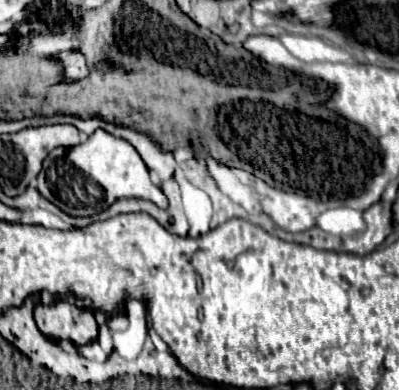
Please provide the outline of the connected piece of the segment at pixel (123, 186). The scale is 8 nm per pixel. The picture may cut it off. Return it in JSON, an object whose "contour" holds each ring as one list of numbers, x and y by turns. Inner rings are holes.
{"contour":[[97,128,85,142,71,148,53,148,37,176,37,190,71,216,93,216,111,206,117,198,143,198,167,208,167,196,157,188,139,152,125,138]]}

